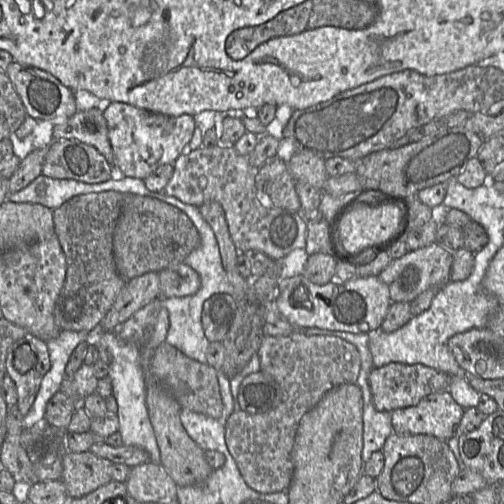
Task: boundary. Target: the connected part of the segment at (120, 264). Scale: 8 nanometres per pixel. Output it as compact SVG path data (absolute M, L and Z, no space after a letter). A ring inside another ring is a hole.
M126 194L113 233L113 256L118 274L126 281L183 263L201 243L190 218L178 208L148 196Z

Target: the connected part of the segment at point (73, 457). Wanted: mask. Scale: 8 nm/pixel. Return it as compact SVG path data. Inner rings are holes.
M89 450L82 453L66 451L61 462L61 481L69 498L81 498L112 481L113 462L102 459Z

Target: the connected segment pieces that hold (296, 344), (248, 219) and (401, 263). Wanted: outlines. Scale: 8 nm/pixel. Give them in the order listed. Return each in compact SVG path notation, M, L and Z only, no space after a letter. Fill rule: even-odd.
M296 329L286 336L264 335L257 355L260 358L260 371L277 383L282 390L282 400L276 407L264 413L233 411L224 422L225 442L245 483L257 492L275 493L287 490L290 486L293 476L293 445L302 417L332 388L356 383L361 360L358 349L346 340L335 336L307 335L303 329Z
M233 146L199 147L175 160L172 177L163 192L197 208L209 201L218 202L224 210L230 237L238 252L257 250L272 260L280 260L293 250L305 247L307 220L301 212L301 203L300 211L294 212L261 202L255 186L257 172L258 168L250 165L247 157L238 154Z
M434 242L393 259L379 277L387 285L392 302L411 302L423 291L429 288L442 288L450 282L452 263L453 252Z

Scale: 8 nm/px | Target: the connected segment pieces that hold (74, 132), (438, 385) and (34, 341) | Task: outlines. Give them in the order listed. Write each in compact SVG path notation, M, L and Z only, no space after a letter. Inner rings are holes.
M99 108L77 111L54 126L54 140L75 139L96 148L113 167L114 155L108 138L108 127Z
M389 363L374 367L369 374L369 386L374 407L383 412L413 406L422 398L448 390L451 375L422 364Z
M27 335L9 347L6 372L16 385L17 406L23 416L32 408L41 382L50 367L47 344L38 337Z

